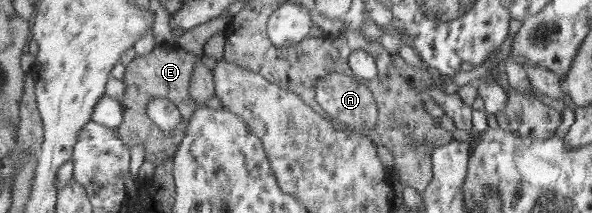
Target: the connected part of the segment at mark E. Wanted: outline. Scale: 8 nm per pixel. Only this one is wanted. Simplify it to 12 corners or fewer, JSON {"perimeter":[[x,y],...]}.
{"perimeter":[[157,46],[126,72],[119,136],[128,146],[179,145],[148,118],[148,104],[168,98],[190,118],[198,109],[191,80],[198,55]]}

